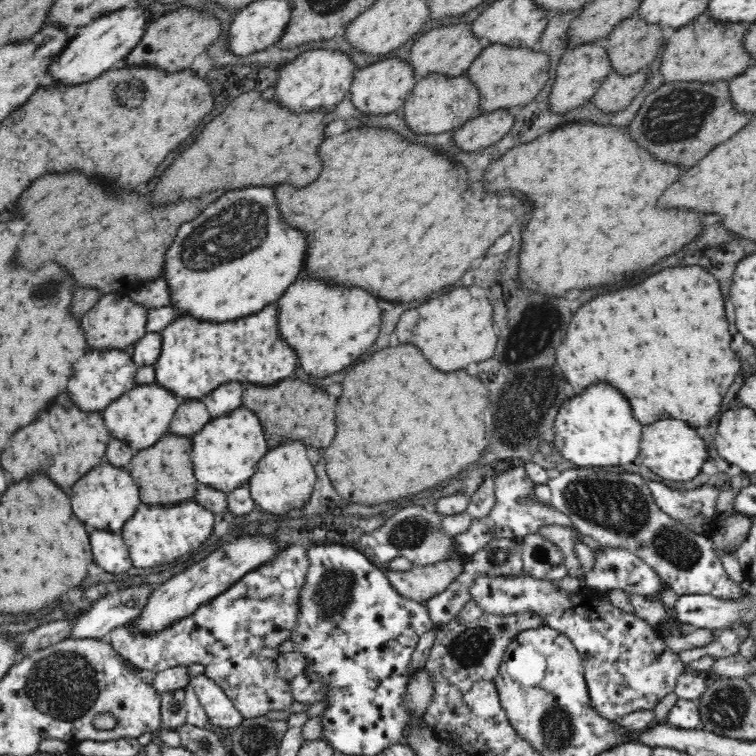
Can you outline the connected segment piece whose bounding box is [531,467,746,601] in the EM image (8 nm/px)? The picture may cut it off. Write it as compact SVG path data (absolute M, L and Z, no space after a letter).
M569 468L562 471L562 474L550 477L545 483L534 485L531 496L565 514L574 530L591 536L599 542L599 546L620 547L633 552L652 567L654 573L670 586L678 597L698 594L730 601L741 601L746 598L740 583L732 580L725 571L719 553L715 550L714 538L695 533L681 520L666 514L656 504L648 486L638 474L616 474L598 468Z

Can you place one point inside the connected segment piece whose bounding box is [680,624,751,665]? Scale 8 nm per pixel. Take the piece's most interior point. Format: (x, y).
(725, 641)

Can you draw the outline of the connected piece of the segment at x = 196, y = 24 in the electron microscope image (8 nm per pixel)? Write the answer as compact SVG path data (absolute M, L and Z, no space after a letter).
M196 7L178 8L152 21L146 28L144 36L134 50L124 58L123 65L154 66L166 72L178 72L190 68L194 59L218 40L222 32L222 23L212 11Z

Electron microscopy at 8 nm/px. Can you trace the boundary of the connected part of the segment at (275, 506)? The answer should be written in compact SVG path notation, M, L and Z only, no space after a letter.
M291 440L266 451L262 456L262 462L258 462L256 474L250 478L250 486L246 486L250 488L251 497L255 500L257 508L264 512L284 514L286 510L300 508L304 502L308 502L314 482L314 466L306 456L306 446L301 441Z

